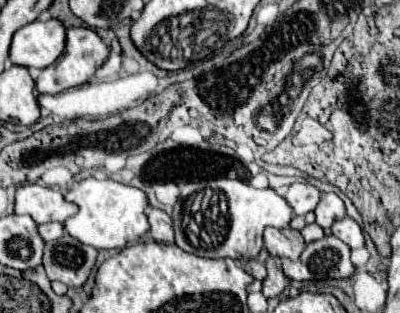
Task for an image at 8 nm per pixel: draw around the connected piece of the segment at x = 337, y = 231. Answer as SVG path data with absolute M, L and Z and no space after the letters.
M345 216L343 220L337 220L337 222L331 226L331 234L337 236L337 238L341 238L351 250L365 246L365 238L363 238L361 226L359 226L355 220L351 220L349 216Z

